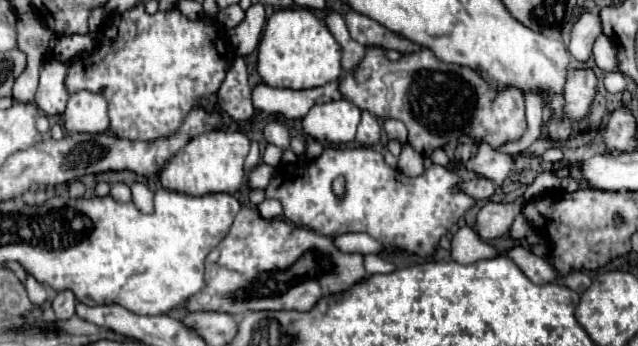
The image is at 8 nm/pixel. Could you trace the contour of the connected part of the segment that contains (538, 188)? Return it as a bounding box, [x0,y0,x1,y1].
[524,171,562,201]

